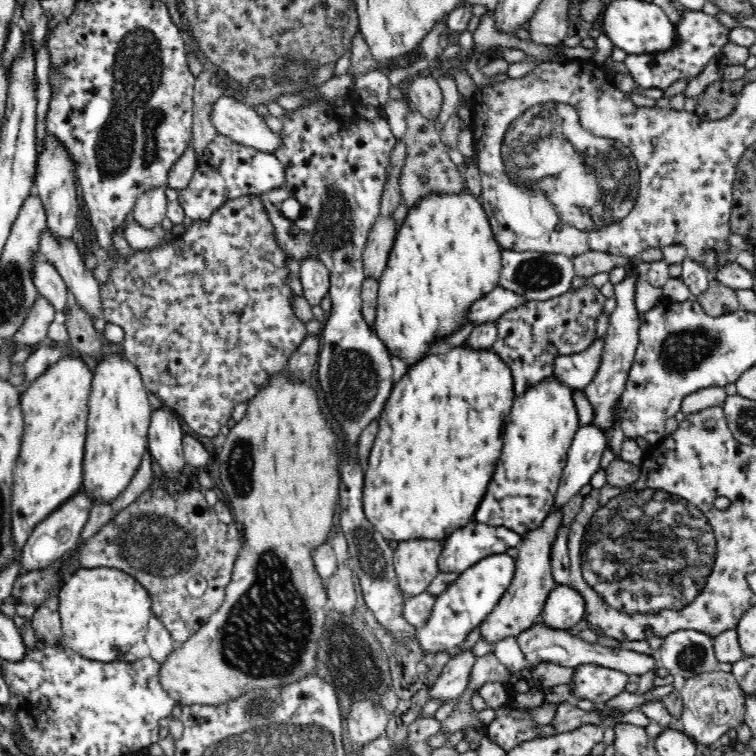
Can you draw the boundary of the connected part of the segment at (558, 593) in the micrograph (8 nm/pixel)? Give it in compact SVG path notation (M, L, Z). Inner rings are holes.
M556 585L539 612L539 625L552 630L567 630L583 619L584 599L568 585Z

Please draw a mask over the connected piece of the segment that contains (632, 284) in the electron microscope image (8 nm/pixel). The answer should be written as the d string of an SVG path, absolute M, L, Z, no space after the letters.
M640 274L626 275L622 281L613 286L615 306L608 318L608 330L602 338L600 362L594 378L582 389L584 396L594 407L594 423L600 425L604 433L612 422L614 409L610 408L614 406L616 400L619 402L639 343L640 315L642 314L636 309L636 282L639 277Z

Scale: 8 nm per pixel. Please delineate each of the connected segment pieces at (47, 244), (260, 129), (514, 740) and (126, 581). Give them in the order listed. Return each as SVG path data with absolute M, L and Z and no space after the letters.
M44 227L44 230L39 233L37 241L38 254L55 267L65 282L67 290L72 295L73 300L76 300L78 305L82 306L84 311L91 315L92 320L94 320L94 318L102 318L99 282L94 277L92 270L90 271L90 269L86 268L78 237L59 236L59 239L56 239L56 237L52 235L51 230L49 230L48 227Z
M224 95L211 104L210 124L217 134L222 134L240 144L272 153L280 146L277 133L273 133L261 116L245 102Z
M503 706L496 710L494 717L486 727L487 738L494 740L503 750L510 751L514 746L540 738L535 726L538 725L522 710L513 710Z
M110 567L76 569L59 590L63 641L90 661L112 662L144 638L152 614L149 592L133 577Z

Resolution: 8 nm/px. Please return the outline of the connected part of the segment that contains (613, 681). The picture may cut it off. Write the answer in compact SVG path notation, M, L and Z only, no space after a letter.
M591 663L580 664L574 667L572 680L568 684L572 695L569 702L575 704L589 700L597 705L604 704L624 692L630 680L630 676L613 668Z

